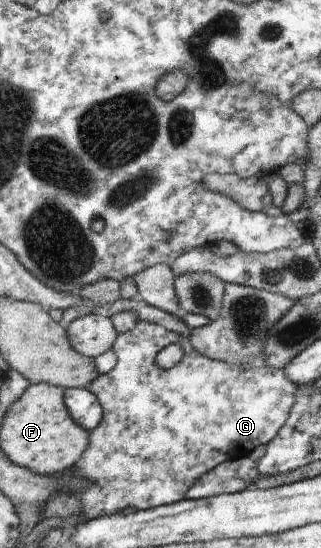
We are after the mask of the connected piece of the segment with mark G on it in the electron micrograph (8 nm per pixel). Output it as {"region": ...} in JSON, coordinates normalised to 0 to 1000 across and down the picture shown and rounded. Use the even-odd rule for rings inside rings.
{"region":[[[430,586],[411,602],[386,608],[368,608],[361,620],[346,635],[361,648],[364,659],[349,675],[333,681],[305,684],[271,704],[287,719],[308,726],[315,743],[321,745],[321,761],[308,776],[277,788],[274,814],[249,830],[249,836],[231,845],[218,861],[231,861],[249,874],[259,874],[252,887],[252,938],[268,949],[296,947],[318,940],[355,940],[377,936],[393,923],[424,927],[424,931],[470,929],[498,922],[536,920],[564,914],[576,909],[579,896],[611,881],[617,874],[629,872],[639,861],[660,858],[685,845],[741,836],[766,834],[801,814],[832,812],[885,777],[897,757],[903,755],[910,739],[919,735],[919,723],[931,704],[916,701],[900,690],[891,690],[885,673],[857,673],[816,668],[773,668],[773,666],[720,666],[707,661],[667,657],[623,646],[592,628],[583,617],[573,617],[548,604],[530,604],[508,595],[492,595],[449,586]],[[523,628],[558,628],[570,639],[570,651],[564,659],[530,673],[508,673],[486,664],[486,646]]]}

